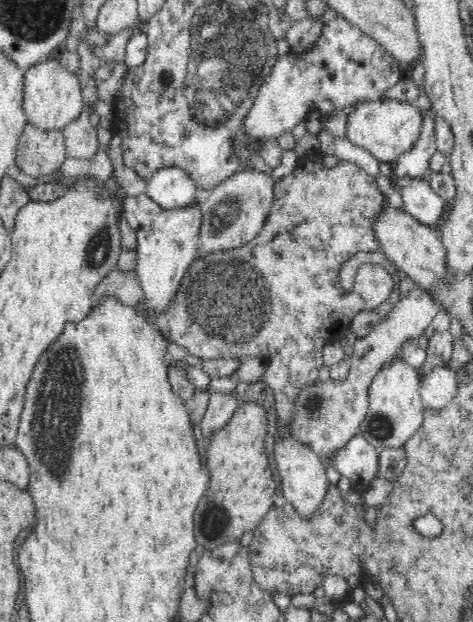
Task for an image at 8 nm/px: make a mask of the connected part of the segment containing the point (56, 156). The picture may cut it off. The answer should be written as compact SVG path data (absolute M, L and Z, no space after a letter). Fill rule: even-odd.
M27 125L17 143L16 165L21 171L41 180L52 179L65 160L66 146L61 130L43 131Z

